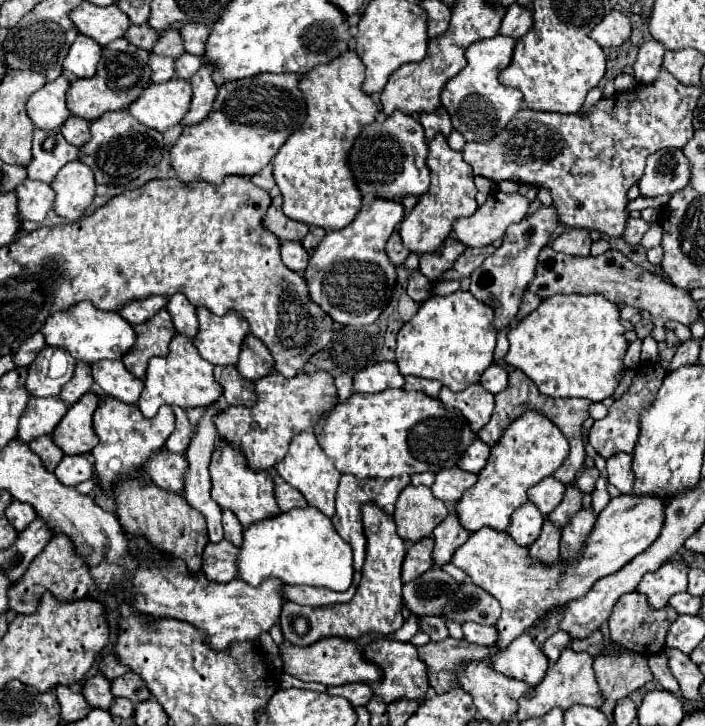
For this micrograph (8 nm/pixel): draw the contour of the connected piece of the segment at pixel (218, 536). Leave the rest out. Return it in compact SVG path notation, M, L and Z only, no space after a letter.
M211 403L205 407L205 413L203 417L197 421L197 429L191 437L191 443L185 451L185 459L189 463L187 467L187 473L185 473L185 489L183 489L183 497L187 499L187 503L195 509L199 509L205 519L207 519L207 531L209 531L209 539L213 543L221 541L223 539L223 527L221 527L221 507L211 499L211 475L209 475L209 463L211 463L211 453L213 453L213 445L215 445L215 439L217 439L217 429L215 429L215 415L219 413L219 403Z

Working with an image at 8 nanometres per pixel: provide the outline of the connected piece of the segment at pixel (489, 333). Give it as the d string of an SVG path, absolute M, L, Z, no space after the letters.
M455 291L455 293L443 295L443 297L431 295L413 315L413 319L401 327L401 331L397 335L399 373L403 377L415 375L415 377L423 377L423 379L437 379L453 391L463 391L463 389L467 389L467 385L473 385L479 381L489 393L493 393L493 395L501 393L507 387L507 371L501 365L491 365L493 349L495 349L495 335L497 335L495 329L491 327L491 321L493 321L493 309L489 305L477 301L475 297L471 297L469 291Z

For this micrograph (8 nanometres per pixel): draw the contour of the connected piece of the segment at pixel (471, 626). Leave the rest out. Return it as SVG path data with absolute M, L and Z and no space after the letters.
M463 623L463 633L469 643L487 645L489 649L497 645L499 633L493 625L479 625L479 623Z

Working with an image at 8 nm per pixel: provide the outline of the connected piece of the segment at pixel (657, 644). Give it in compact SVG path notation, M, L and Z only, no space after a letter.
M633 591L633 593L625 593L623 597L619 597L619 601L613 607L613 613L609 617L609 633L611 633L611 641L617 643L619 647L625 647L629 651L637 651L641 655L647 653L661 653L665 649L665 635L671 627L671 623L677 619L675 609L671 609L671 605L655 611L649 607L647 599Z

